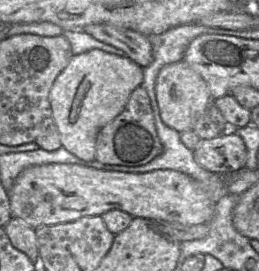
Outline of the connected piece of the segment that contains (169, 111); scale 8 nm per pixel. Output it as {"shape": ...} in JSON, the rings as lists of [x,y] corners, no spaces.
{"shape":[[[183,59],[167,64],[159,71],[155,83],[155,94],[162,121],[179,133],[193,130],[198,119],[212,102],[206,81]]]}

